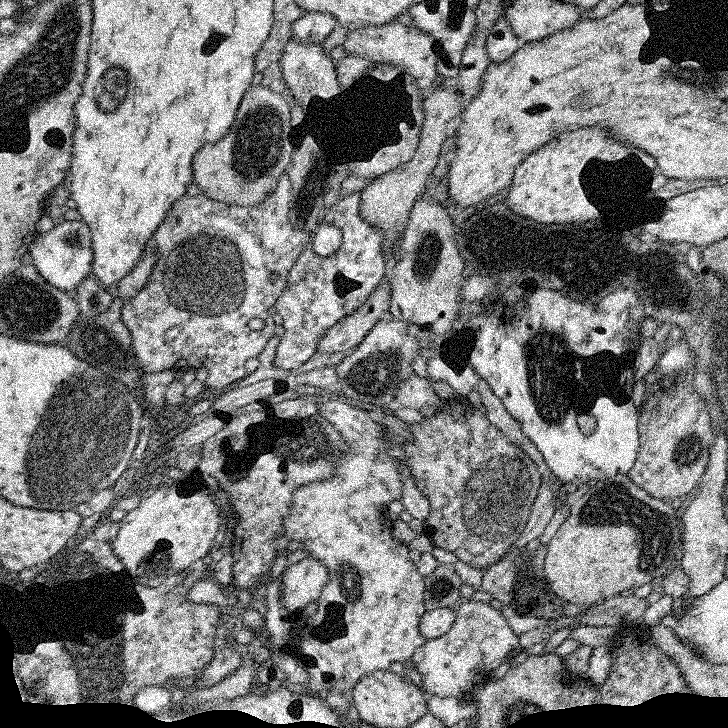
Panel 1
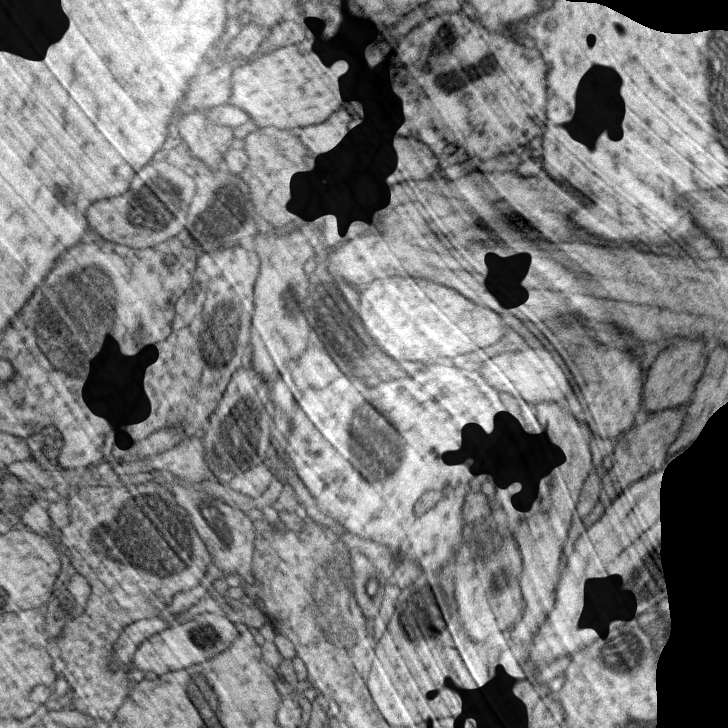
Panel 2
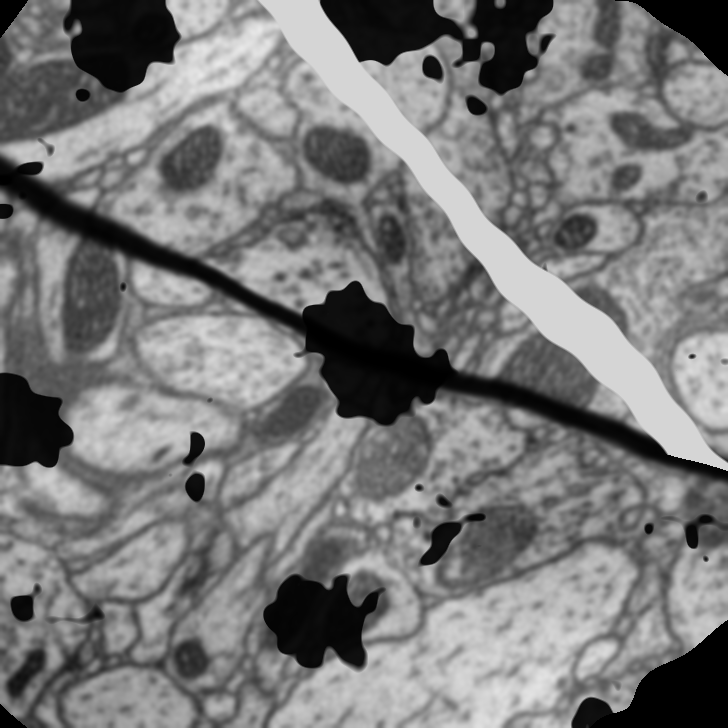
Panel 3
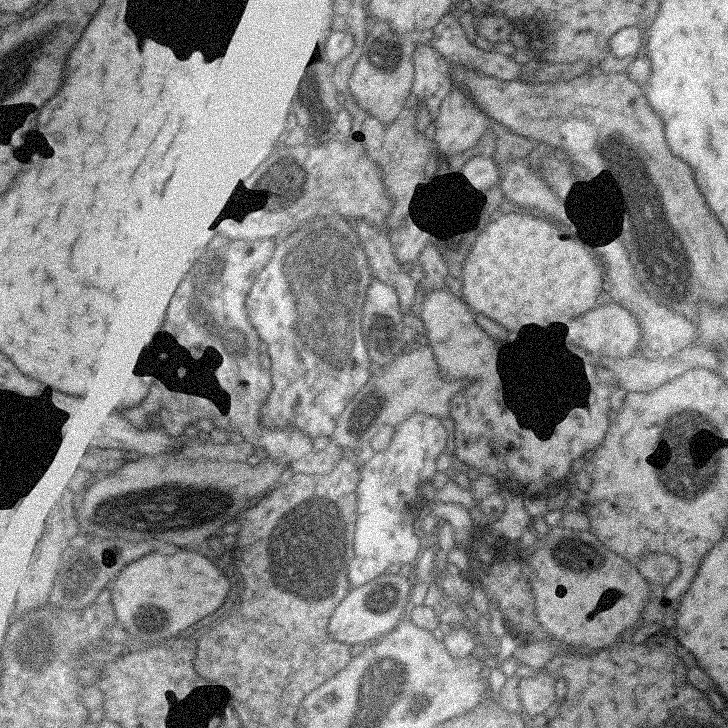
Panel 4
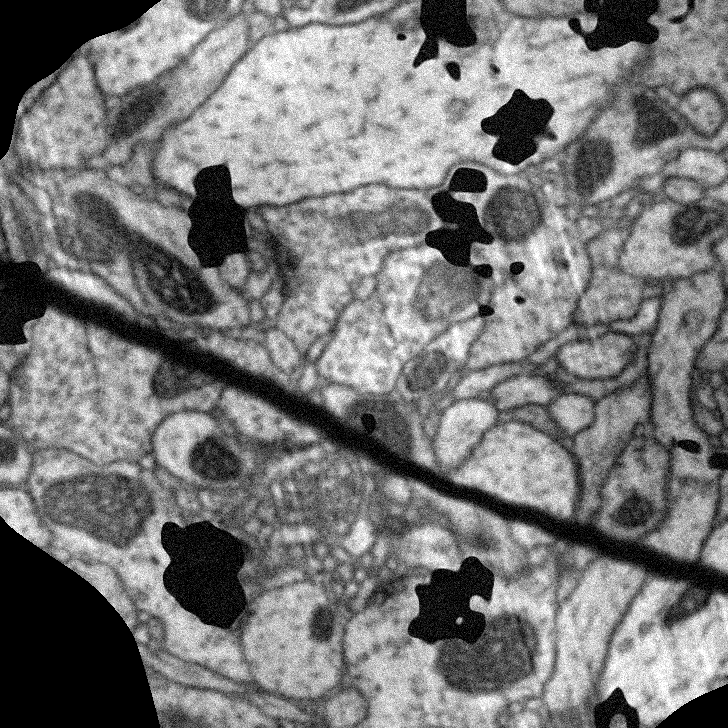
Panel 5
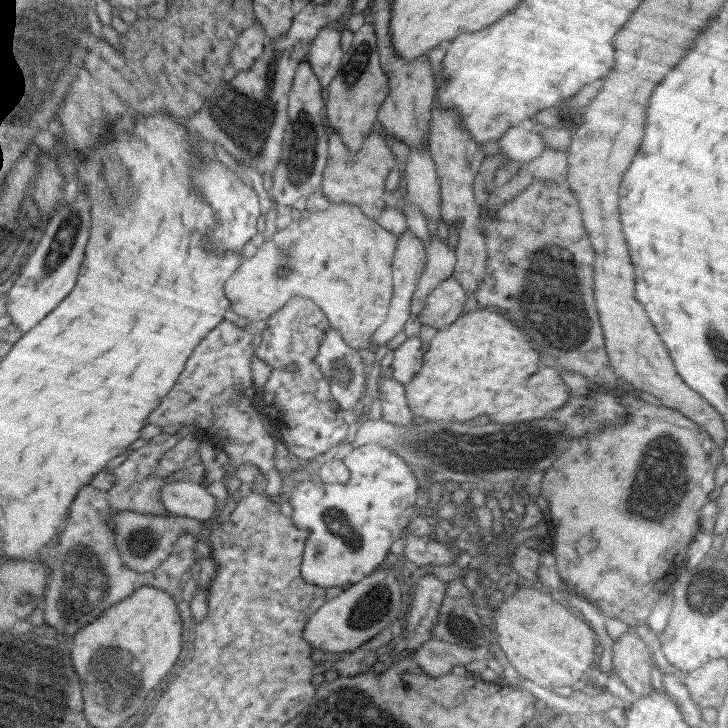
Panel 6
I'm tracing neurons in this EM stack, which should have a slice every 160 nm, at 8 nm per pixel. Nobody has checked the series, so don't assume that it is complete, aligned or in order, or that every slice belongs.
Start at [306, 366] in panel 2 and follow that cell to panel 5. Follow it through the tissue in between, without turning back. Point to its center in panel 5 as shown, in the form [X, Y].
[511, 392]

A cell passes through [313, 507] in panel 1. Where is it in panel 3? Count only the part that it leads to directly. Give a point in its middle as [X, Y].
[616, 145]

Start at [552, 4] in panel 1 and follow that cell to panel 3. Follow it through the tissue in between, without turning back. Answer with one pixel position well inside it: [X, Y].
[138, 567]

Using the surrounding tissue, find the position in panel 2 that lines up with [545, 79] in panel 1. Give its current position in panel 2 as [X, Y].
[409, 211]

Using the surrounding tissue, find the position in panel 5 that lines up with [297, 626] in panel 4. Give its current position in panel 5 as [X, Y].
[128, 384]

